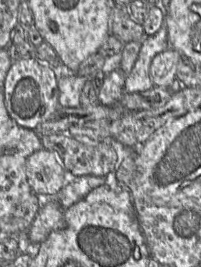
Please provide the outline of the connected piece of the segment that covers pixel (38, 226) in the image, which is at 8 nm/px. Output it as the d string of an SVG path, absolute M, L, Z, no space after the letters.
M56 198L45 201L45 203L39 207L28 229L30 242L40 244L52 231L64 229L63 212L64 210Z

